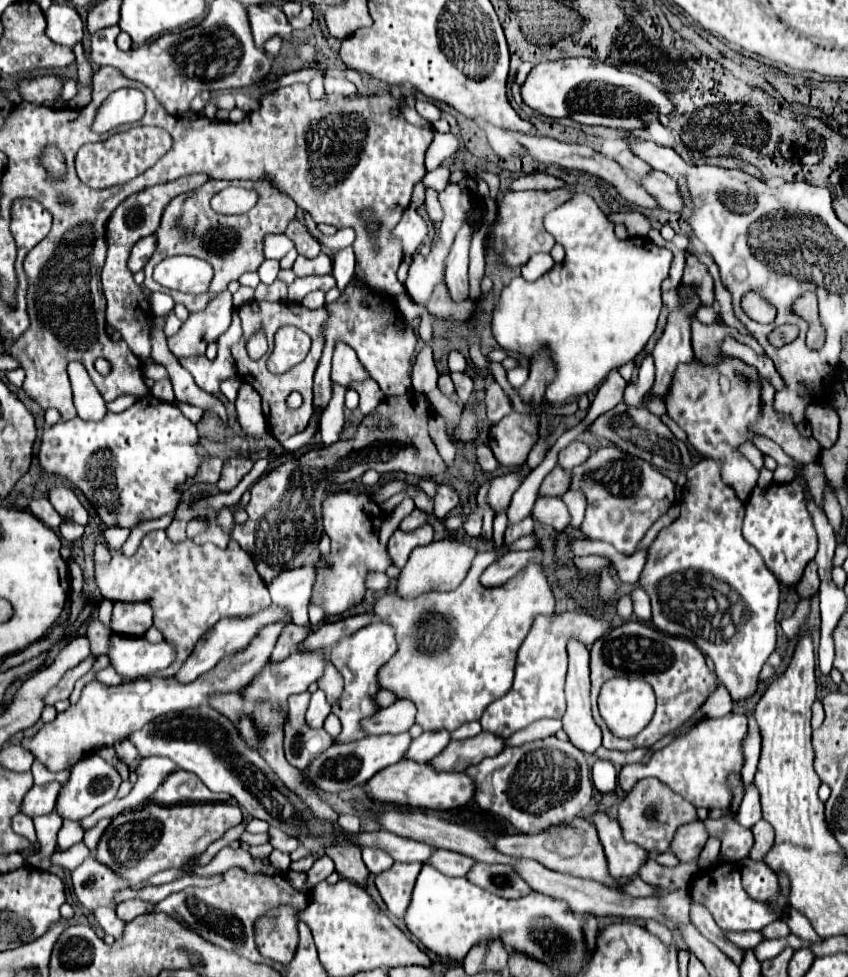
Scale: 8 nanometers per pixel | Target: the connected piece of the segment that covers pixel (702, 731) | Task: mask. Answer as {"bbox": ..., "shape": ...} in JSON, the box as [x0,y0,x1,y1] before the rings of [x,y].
{"bbox":[619,714,747,808],"shape":[[[727,714],[723,718],[705,718],[701,722],[697,722],[687,734],[681,734],[677,738],[673,738],[673,742],[669,742],[663,748],[663,754],[653,754],[649,764],[635,763],[625,765],[619,773],[619,786],[623,788],[625,794],[631,792],[631,788],[635,786],[635,782],[643,780],[643,778],[659,778],[663,784],[667,784],[673,792],[681,794],[683,798],[687,798],[687,802],[691,802],[695,808],[727,808],[731,806],[731,786],[727,786],[727,778],[731,774],[741,774],[745,756],[743,756],[743,740],[747,736],[747,718],[743,714]]]}

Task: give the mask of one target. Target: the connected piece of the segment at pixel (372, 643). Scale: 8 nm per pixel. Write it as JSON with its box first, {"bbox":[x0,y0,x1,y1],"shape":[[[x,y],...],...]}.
{"bbox":[331,620,397,744],"shape":[[[381,620],[365,626],[363,630],[357,630],[351,638],[345,638],[343,642],[339,642],[339,646],[331,648],[331,662],[345,680],[343,694],[333,704],[333,712],[339,716],[341,726],[343,726],[341,734],[335,738],[337,744],[355,742],[365,736],[361,722],[365,718],[371,718],[371,714],[379,712],[377,694],[379,694],[381,686],[377,680],[377,674],[379,674],[381,666],[389,662],[389,658],[395,654],[395,650],[397,650],[395,630],[393,630],[393,626],[389,626],[387,622],[381,622]]]}

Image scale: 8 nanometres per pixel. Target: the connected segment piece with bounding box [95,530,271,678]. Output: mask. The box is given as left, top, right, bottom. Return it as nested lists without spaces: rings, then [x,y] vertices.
[[[153,530],[153,532],[145,534],[139,550],[133,556],[125,556],[121,550],[111,550],[111,560],[107,564],[95,564],[95,582],[101,590],[101,596],[109,598],[111,602],[149,600],[149,604],[153,608],[153,626],[157,626],[161,630],[161,634],[177,646],[177,660],[167,670],[159,672],[159,676],[163,676],[163,678],[175,676],[179,672],[183,662],[193,652],[197,640],[209,628],[213,628],[217,620],[221,620],[225,616],[247,616],[247,614],[259,612],[271,604],[267,586],[261,580],[259,572],[255,570],[255,562],[251,562],[251,556],[235,540],[229,542],[227,550],[217,548],[215,544],[197,546],[193,540],[175,544],[167,538],[165,530]]]

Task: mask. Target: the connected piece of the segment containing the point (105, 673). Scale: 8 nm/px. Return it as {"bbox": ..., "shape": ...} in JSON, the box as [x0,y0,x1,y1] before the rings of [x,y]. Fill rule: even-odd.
{"bbox":[97,668,125,684],"shape":[[[105,668],[105,670],[97,672],[97,680],[99,680],[99,682],[103,682],[103,684],[121,684],[125,678],[119,678],[119,676],[115,674],[115,670]]]}

